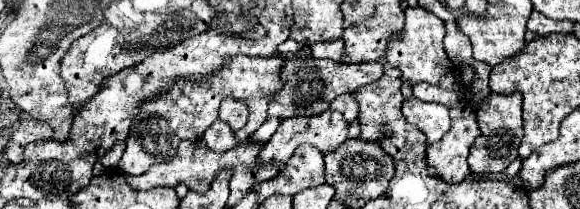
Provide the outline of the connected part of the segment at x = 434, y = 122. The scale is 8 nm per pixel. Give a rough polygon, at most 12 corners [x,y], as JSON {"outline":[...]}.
{"outline":[[410,98],[402,106],[408,124],[436,144],[450,130],[448,108]]}

